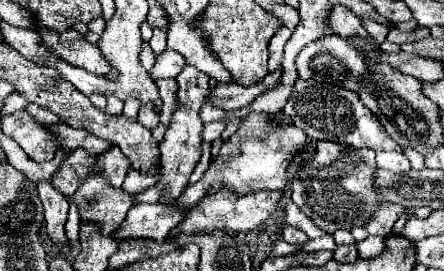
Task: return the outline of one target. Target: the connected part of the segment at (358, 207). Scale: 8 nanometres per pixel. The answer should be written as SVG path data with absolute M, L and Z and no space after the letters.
M318 142L312 160L308 160L296 172L296 180L292 182L292 200L318 228L322 228L328 234L334 234L340 228L352 230L354 226L366 226L366 220L372 218L372 210L378 208L378 204L384 204L382 196L374 192L374 172L376 172L374 150L370 148L358 150L338 142Z

